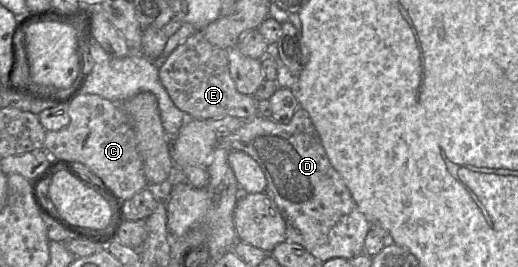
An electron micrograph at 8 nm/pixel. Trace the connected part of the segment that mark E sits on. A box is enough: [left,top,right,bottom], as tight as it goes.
[158,31,258,120]

